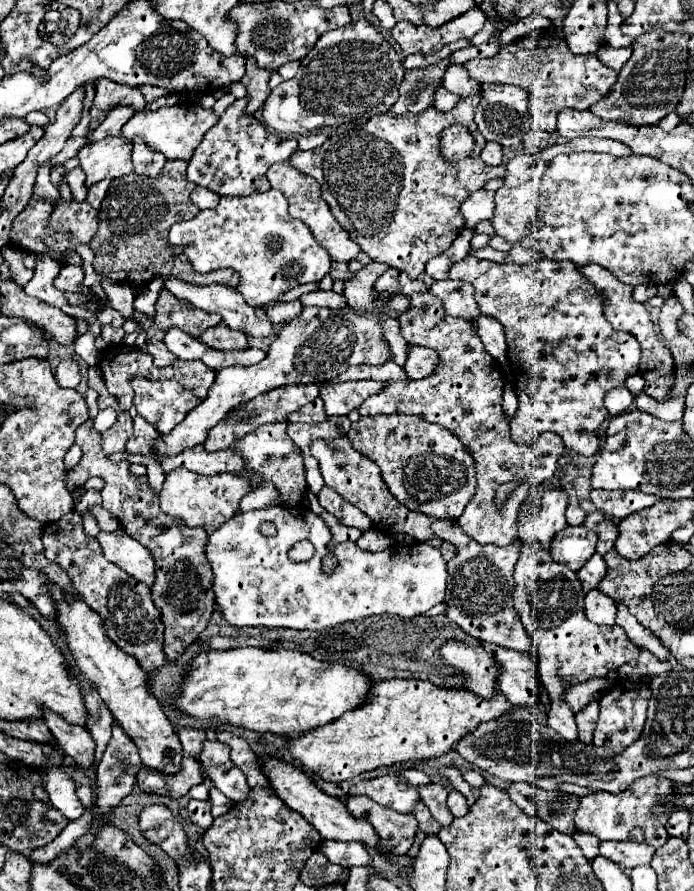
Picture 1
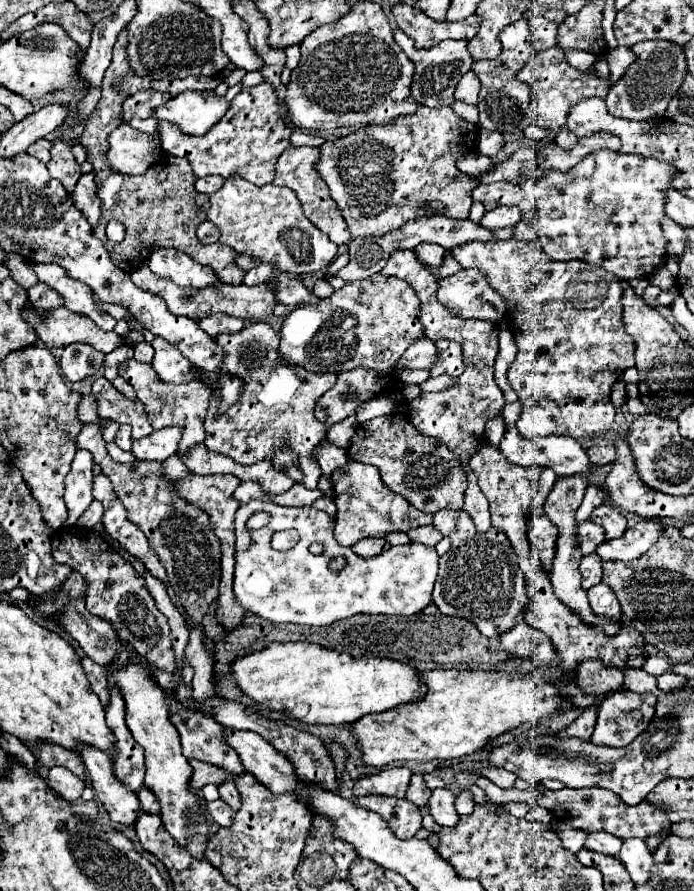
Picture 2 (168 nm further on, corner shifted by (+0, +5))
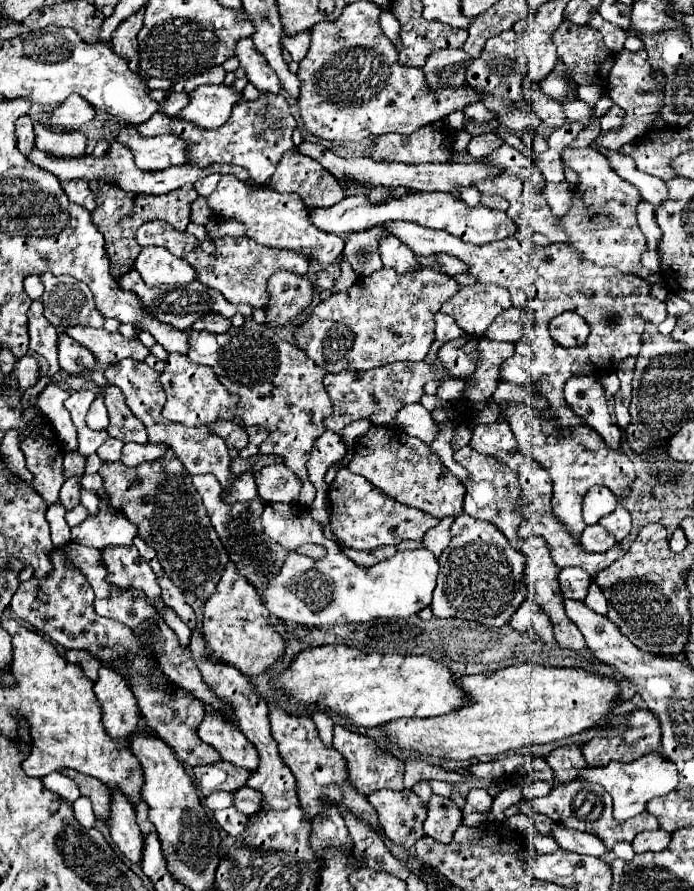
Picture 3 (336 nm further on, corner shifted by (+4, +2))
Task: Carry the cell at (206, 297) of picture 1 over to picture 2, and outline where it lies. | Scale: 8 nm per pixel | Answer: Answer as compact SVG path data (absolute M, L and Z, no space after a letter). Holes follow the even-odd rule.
M155 249L149 259L147 267L159 275L173 279L183 287L207 287L211 283L219 283L217 275L207 265L195 263L187 253L177 249Z

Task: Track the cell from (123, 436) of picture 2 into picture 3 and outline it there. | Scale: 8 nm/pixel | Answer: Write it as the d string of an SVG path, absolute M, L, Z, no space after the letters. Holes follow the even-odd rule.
M107 438L107 440L99 446L97 454L99 454L99 458L105 460L105 462L115 462L115 460L121 460L121 450L123 450L123 442L119 442L119 440L115 440L115 438Z

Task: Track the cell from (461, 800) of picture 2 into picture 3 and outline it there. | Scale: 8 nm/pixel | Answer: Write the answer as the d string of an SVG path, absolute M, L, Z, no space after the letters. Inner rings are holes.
M475 788L467 794L465 798L465 806L463 806L463 816L471 814L471 812L485 812L489 810L493 804L493 798L487 794L487 790L483 788Z

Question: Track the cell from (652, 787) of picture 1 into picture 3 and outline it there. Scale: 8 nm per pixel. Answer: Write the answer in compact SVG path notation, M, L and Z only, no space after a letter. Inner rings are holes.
M583 780L559 784L547 796L529 800L529 804L537 812L549 816L555 824L561 824L561 826L567 826L567 828L573 828L573 830L579 830L579 832L591 832L591 834L599 836L609 850L615 846L615 842L633 842L633 838L639 832L659 828L657 818L651 816L649 812L641 812L633 820L627 820L627 822L615 822L615 818L611 814L611 798L609 798L609 794L601 786L587 784Z

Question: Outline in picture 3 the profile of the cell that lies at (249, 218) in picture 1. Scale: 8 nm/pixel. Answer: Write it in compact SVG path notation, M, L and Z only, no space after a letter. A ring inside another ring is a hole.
M223 174L217 190L207 196L207 204L211 206L215 218L241 222L247 228L245 236L253 238L257 244L295 250L303 254L307 262L317 262L323 266L333 264L341 256L345 246L339 236L321 232L313 226L313 222L305 214L305 206L299 194L279 194L273 188L247 186L247 182L239 182L239 178L233 178L233 174Z

